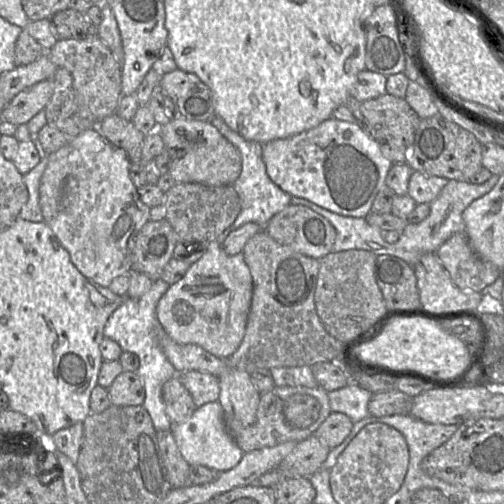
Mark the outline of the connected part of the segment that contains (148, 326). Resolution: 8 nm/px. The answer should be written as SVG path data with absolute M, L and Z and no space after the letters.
M158 278L150 289L139 298L125 296L123 302L109 316L104 326L104 337L116 341L122 351L132 352L139 358L137 375L143 383L145 399L142 406L149 413L156 431L172 431L173 424L166 414L162 399L162 386L172 377L179 374L169 362L158 344L158 333L162 330L156 316L156 305L169 288L169 284Z

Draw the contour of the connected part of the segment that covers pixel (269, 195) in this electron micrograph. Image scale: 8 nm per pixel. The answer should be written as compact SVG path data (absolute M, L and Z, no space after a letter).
M215 117L210 123L239 150L242 158L241 174L233 183L233 187L240 198L241 211L234 223L218 236L216 242L222 245L231 232L246 223L253 222L264 229L266 224L275 214L292 204L292 196L284 192L269 178L262 159L262 144L244 139L241 135L230 129L219 117Z

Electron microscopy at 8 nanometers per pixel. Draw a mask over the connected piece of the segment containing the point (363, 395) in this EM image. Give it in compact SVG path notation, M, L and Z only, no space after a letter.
M355 383L328 392L331 411L345 414L353 424L369 416L368 403L372 395Z

